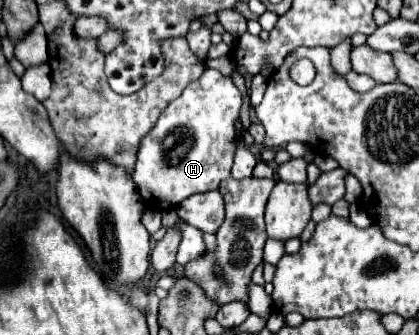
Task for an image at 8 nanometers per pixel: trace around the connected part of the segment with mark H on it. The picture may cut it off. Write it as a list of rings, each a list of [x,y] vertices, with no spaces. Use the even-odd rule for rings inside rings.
[[[206,68],[196,82],[186,86],[180,98],[168,104],[152,132],[140,142],[132,170],[134,184],[146,206],[152,204],[156,210],[170,210],[192,194],[218,190],[218,184],[230,178],[240,108],[240,90],[230,76],[222,76],[212,68]],[[168,136],[174,138],[174,144],[168,142]]]

